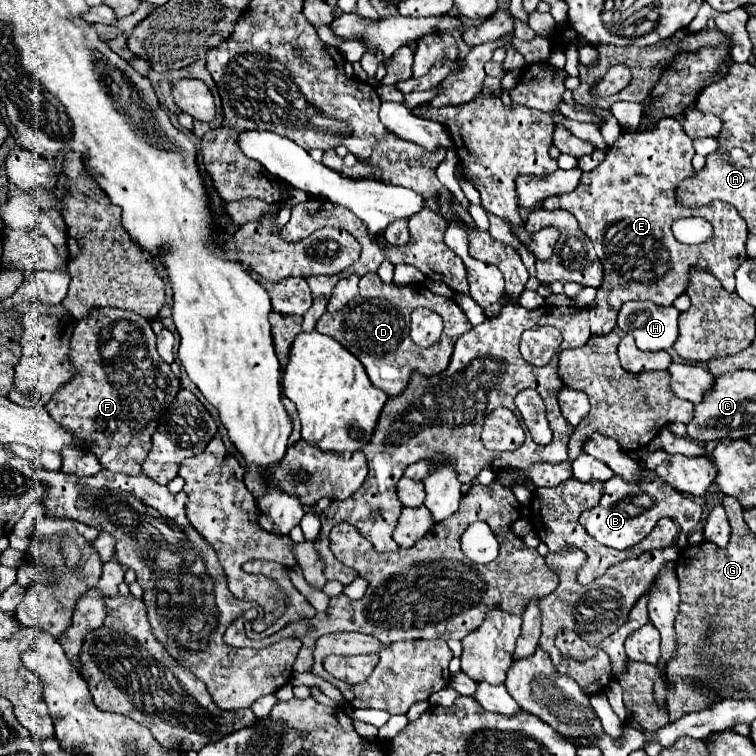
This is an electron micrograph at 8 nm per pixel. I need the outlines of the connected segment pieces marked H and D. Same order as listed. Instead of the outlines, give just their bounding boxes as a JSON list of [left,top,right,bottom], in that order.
[[617,302,679,350],[315,274,471,396]]

